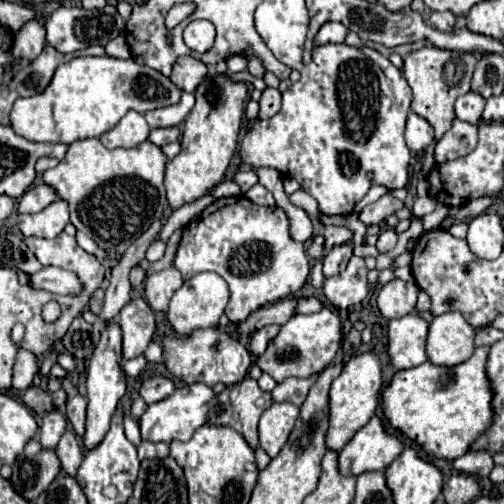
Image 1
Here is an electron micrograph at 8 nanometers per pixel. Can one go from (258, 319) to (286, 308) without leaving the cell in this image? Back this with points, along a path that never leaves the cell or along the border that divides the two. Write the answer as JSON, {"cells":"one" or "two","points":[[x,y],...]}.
{"cells":"one","points":[[271,313]]}

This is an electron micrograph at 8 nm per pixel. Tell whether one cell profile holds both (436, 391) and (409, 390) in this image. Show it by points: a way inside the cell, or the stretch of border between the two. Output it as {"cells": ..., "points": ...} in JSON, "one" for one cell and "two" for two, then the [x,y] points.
{"cells":"one","points":[[425,401]]}

